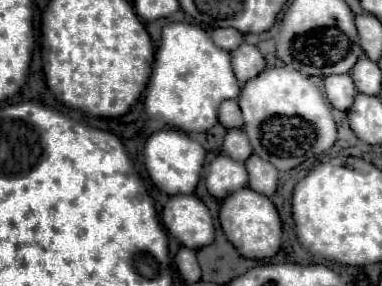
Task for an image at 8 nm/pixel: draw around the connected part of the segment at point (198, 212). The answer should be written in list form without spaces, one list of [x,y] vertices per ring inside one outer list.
[[[194,194],[172,196],[162,210],[162,222],[168,232],[186,248],[198,250],[214,240],[214,224],[208,208]]]

